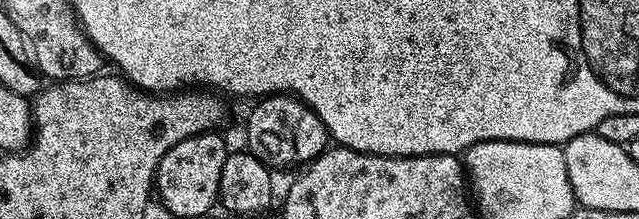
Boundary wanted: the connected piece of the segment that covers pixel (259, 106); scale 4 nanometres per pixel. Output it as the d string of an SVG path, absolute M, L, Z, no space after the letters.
M270 94L255 103L256 106L248 114L248 146L247 153L262 160L265 166L303 167L317 158L329 145L326 124L318 120L316 113L300 98L290 94Z

